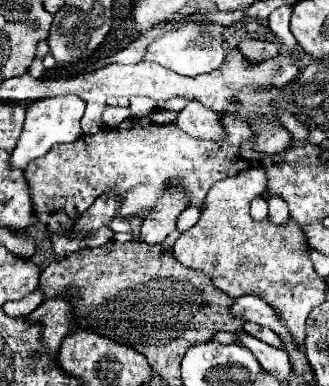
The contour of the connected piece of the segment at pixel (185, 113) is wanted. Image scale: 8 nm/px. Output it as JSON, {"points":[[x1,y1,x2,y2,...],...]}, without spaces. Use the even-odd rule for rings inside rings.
{"points":[[188,102,178,114,176,126,198,140,222,140,226,136,218,114,210,112,206,106,200,106,200,102]]}

